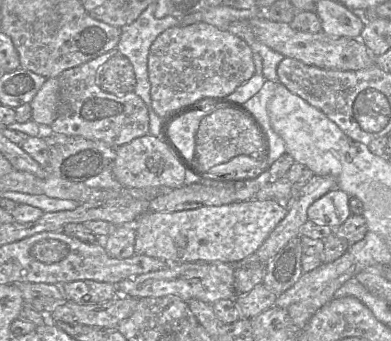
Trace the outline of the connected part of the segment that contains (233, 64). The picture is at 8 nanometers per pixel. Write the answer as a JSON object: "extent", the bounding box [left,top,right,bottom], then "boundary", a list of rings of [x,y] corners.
{"extent":[148,22,253,118],"boundary":[[[204,22],[165,30],[151,45],[148,56],[151,105],[160,118],[202,97],[226,97],[253,75],[250,46],[229,31]]]}

